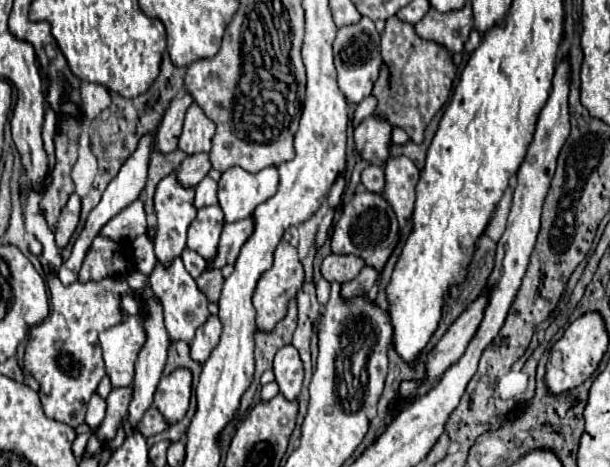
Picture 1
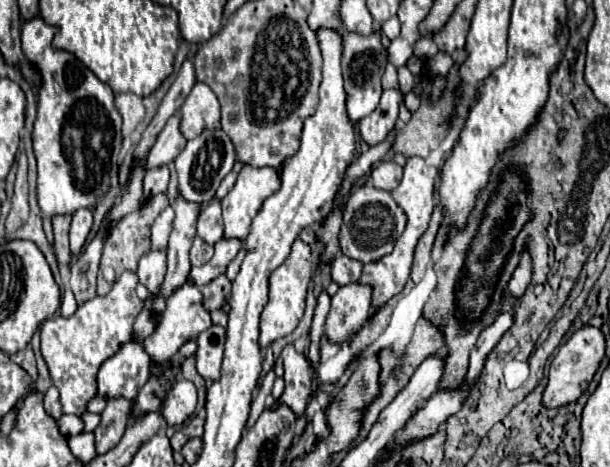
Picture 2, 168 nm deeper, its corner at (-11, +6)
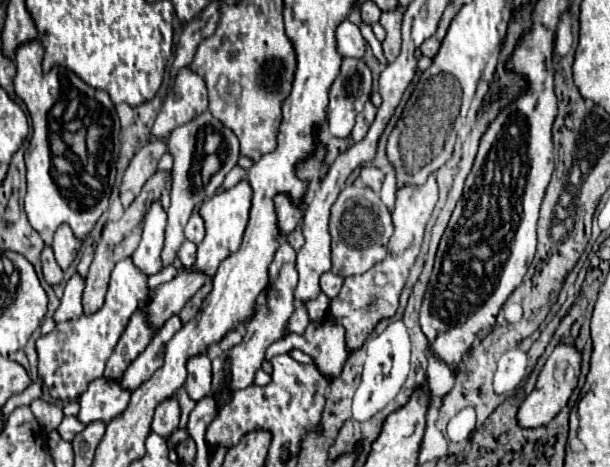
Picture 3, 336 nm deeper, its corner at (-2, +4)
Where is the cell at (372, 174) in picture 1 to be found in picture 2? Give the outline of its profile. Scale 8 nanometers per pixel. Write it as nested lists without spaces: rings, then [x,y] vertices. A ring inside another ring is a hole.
[[[379,162],[371,170],[373,186],[381,188],[381,190],[387,190],[387,192],[391,192],[399,184],[401,176],[403,176],[403,168],[399,164],[395,164],[395,162]]]

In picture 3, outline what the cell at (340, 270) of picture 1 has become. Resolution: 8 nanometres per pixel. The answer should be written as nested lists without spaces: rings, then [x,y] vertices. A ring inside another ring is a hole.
[[[326,272],[326,274],[322,274],[322,278],[320,278],[320,288],[322,288],[322,292],[328,296],[328,298],[336,298],[338,296],[338,292],[340,292],[340,288],[342,288],[342,278],[338,278],[336,274],[332,274],[332,272]]]

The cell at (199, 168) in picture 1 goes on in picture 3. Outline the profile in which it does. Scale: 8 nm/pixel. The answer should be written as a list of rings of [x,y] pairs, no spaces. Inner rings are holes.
[[[208,110],[198,114],[196,118],[192,118],[188,124],[176,128],[168,140],[168,150],[172,152],[174,156],[174,168],[172,168],[172,204],[168,208],[168,226],[166,226],[166,238],[164,238],[164,248],[162,248],[162,268],[168,268],[174,260],[176,260],[176,252],[178,248],[182,246],[182,242],[186,240],[184,238],[184,226],[190,218],[190,214],[194,212],[194,208],[198,204],[202,204],[206,198],[214,196],[218,192],[218,188],[222,186],[224,182],[224,176],[236,166],[238,162],[238,156],[240,156],[240,144],[238,144],[238,138],[236,134],[230,130],[230,128],[224,128],[220,120],[216,120]],[[214,132],[222,138],[222,152],[220,152],[220,170],[216,174],[210,176],[208,182],[202,180],[202,162],[206,158],[204,154],[204,144],[206,144],[206,138],[208,134]]]

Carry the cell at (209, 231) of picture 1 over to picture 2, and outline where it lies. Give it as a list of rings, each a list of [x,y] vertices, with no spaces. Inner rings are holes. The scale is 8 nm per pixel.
[[[217,200],[209,202],[197,220],[197,236],[201,236],[207,244],[215,244],[223,238],[223,218],[221,218],[221,204]]]

